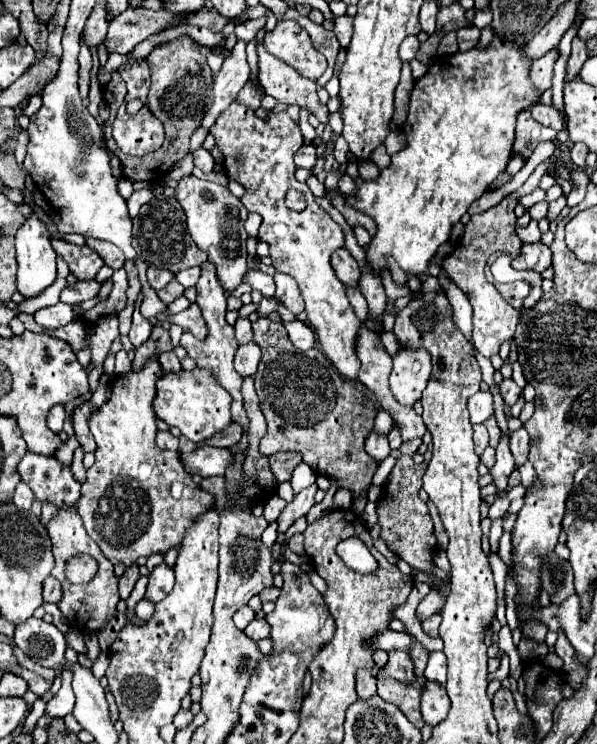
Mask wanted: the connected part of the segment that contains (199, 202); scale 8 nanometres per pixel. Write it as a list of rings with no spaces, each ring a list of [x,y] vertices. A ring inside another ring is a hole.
[[[184,175],[176,187],[174,197],[186,211],[186,223],[188,223],[192,241],[202,251],[208,253],[208,259],[218,269],[218,279],[224,285],[224,289],[226,291],[236,289],[248,271],[248,265],[246,265],[246,259],[248,259],[246,237],[248,235],[244,231],[244,221],[248,217],[248,211],[242,205],[242,201],[234,197],[226,185],[200,179],[196,175]]]

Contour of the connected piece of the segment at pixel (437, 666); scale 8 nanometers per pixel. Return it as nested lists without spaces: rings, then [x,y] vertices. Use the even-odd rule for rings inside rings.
[[[432,651],[428,657],[428,665],[424,671],[424,677],[436,683],[446,683],[446,671],[448,671],[448,659],[444,651]]]

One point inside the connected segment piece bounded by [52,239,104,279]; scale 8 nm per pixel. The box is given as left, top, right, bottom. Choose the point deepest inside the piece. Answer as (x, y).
(84, 263)

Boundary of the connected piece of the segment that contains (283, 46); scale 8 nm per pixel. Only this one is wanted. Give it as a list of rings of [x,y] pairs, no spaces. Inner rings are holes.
[[[278,21],[276,29],[266,33],[264,47],[306,79],[318,79],[326,71],[326,57],[314,49],[306,29],[294,21]]]

